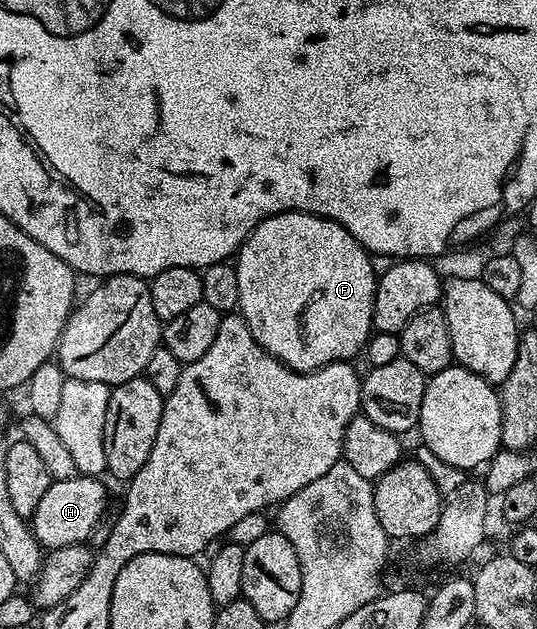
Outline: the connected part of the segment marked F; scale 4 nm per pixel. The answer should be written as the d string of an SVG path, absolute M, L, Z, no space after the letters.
M283 212L277 216L271 216L245 238L244 245L234 257L234 263L238 274L239 315L244 317L246 326L250 326L250 334L254 334L259 344L274 358L281 360L287 368L293 368L295 372L313 372L319 368L325 368L328 364L351 361L353 359L351 356L359 357L363 353L364 345L368 343L368 337L374 331L372 311L378 273L372 269L372 256L365 252L364 247L342 226L338 226L327 216L311 216L309 212Z

